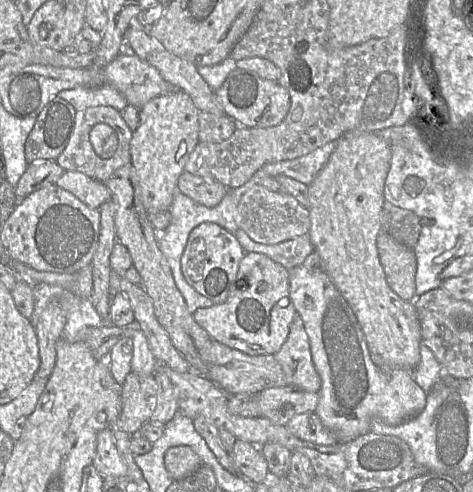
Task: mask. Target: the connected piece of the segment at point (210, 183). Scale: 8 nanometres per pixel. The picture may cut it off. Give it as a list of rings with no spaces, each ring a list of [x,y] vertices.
[[[186,171],[179,177],[178,189],[196,203],[210,208],[217,206],[228,192],[223,184]]]

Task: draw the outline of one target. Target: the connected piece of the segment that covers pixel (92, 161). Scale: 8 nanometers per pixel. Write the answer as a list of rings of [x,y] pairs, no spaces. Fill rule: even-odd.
[[[111,106],[89,107],[76,111],[68,142],[56,163],[65,171],[79,171],[105,183],[119,168],[131,164],[132,135],[133,131],[122,118],[120,111]]]

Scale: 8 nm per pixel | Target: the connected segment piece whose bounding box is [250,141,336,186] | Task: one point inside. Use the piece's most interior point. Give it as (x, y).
(305, 169)

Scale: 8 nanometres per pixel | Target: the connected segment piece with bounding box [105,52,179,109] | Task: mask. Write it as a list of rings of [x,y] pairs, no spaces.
[[[131,52],[120,53],[105,68],[106,84],[117,89],[131,104],[141,109],[154,98],[169,95],[179,89],[166,81],[160,72],[152,65],[140,59]]]

